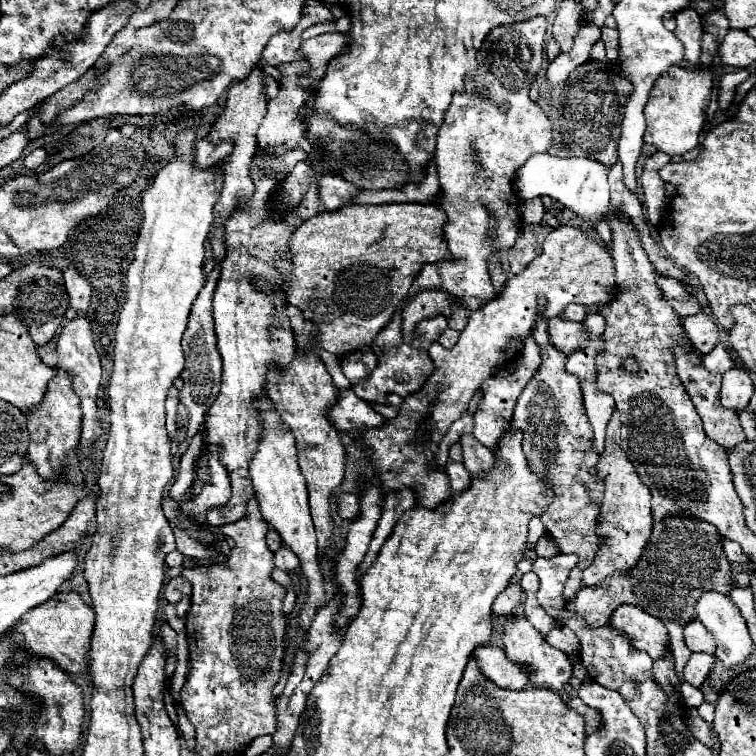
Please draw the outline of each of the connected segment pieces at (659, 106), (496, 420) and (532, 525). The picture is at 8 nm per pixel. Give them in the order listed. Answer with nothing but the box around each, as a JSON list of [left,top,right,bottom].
[[643,66,713,156],[475,338,541,452],[527,518,545,546]]

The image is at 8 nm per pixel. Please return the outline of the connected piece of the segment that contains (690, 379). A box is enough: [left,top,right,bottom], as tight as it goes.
[677,352,745,448]

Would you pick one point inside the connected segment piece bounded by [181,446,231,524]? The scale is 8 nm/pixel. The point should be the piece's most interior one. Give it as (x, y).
(217, 490)

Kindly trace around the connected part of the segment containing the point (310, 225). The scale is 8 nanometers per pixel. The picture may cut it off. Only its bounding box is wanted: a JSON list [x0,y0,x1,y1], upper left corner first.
[285,204,449,352]

